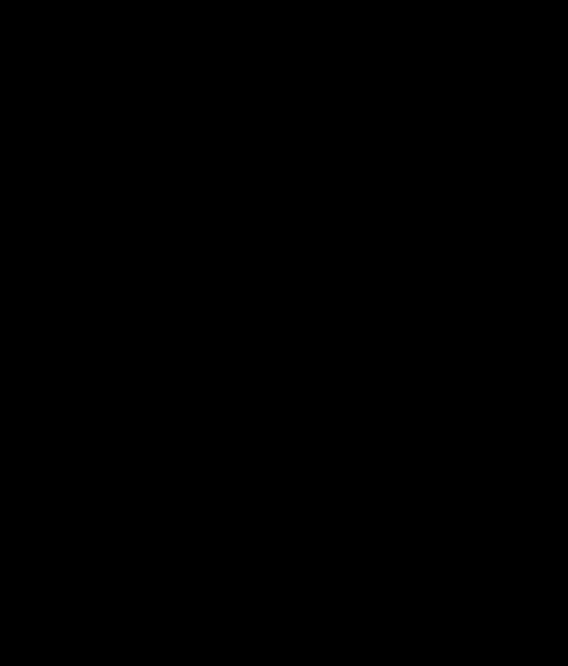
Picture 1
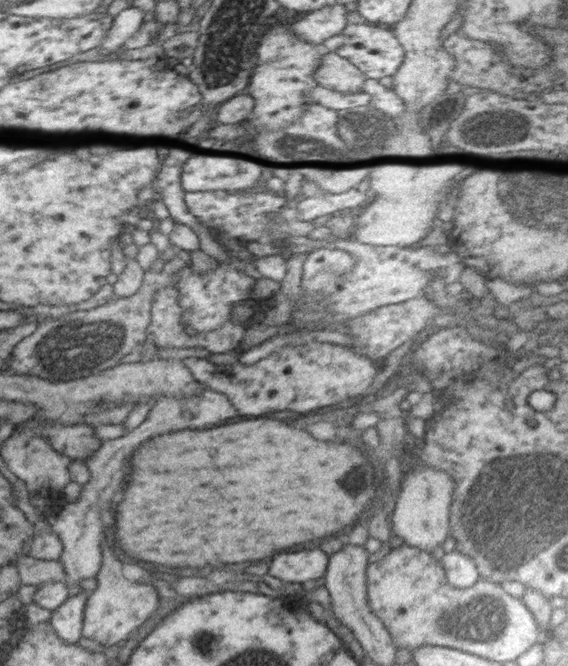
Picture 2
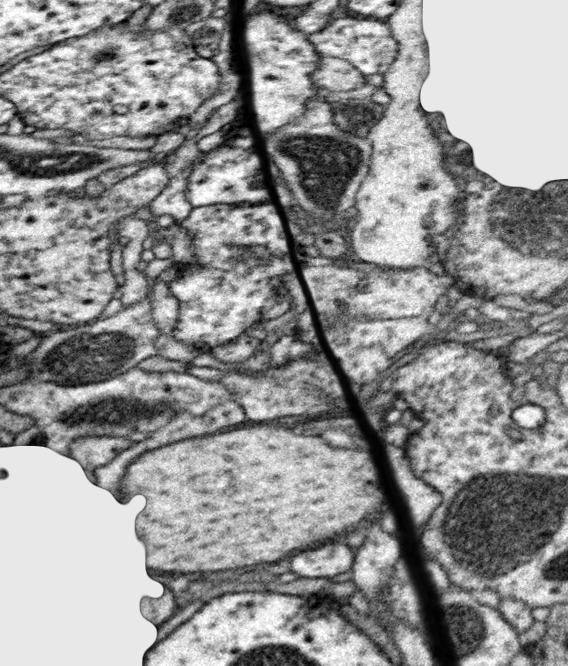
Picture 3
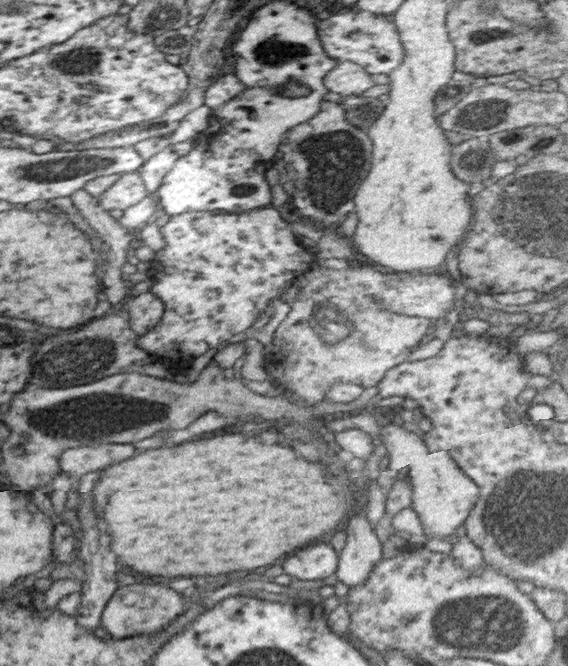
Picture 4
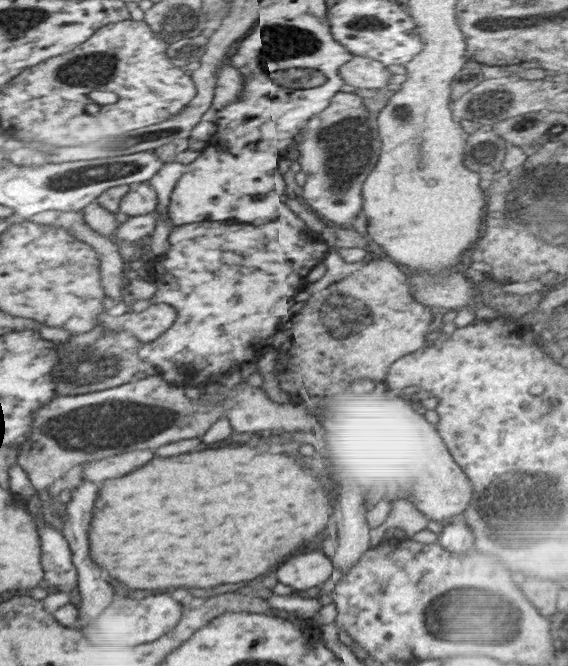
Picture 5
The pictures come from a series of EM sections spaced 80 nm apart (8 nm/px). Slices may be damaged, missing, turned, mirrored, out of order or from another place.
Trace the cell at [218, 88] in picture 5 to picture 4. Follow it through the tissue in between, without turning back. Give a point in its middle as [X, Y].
[228, 87]

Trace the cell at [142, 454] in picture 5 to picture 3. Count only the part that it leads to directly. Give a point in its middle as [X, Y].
[91, 452]

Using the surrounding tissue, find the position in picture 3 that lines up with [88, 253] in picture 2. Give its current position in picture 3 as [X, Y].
[92, 272]

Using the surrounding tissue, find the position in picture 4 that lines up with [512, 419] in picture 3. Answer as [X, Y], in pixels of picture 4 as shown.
[520, 416]

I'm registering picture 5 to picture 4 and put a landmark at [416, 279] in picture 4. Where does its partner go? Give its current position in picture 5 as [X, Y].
[424, 268]

